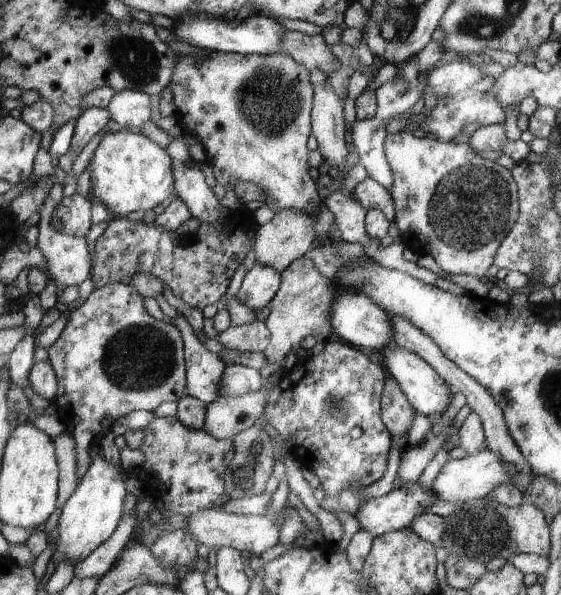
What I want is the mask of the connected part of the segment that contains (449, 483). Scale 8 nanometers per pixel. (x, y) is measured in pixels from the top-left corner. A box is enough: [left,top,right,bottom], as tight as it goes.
[429,446,514,503]

